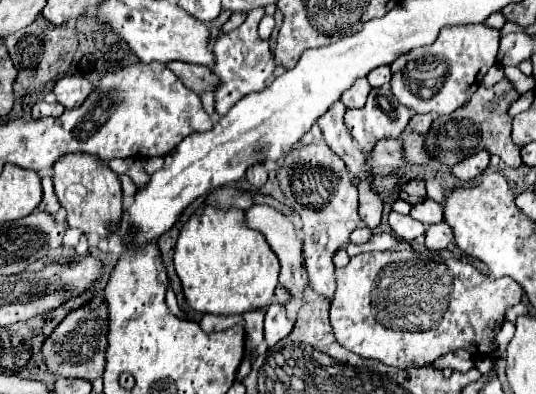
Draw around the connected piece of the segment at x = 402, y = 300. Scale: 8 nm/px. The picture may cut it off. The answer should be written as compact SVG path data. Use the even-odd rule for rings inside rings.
M406 249L406 251L372 251L372 253L360 253L356 257L350 259L350 263L342 269L336 269L336 293L332 299L332 307L330 307L330 321L336 333L336 339L342 347L346 347L348 351L366 357L366 359L376 359L384 365L392 365L398 369L410 369L410 367L426 367L430 363L434 363L434 359L438 359L440 355L448 353L448 351L456 351L456 349L468 349L476 345L476 355L486 355L490 353L490 345L494 335L500 331L502 323L504 323L504 313L510 305L518 303L520 299L520 285L510 279L510 277L502 277L502 279L490 279L484 273L480 273L476 267L472 267L470 263L464 263L460 259L442 259L436 253L418 253L414 249Z

